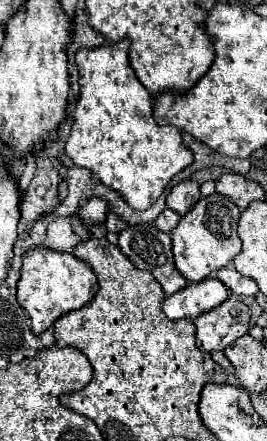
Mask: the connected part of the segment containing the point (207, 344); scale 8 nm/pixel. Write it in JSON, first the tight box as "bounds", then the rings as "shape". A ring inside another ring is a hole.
{"bounds":[195,296,249,352],"shape":[[[231,296],[221,308],[213,308],[213,312],[205,312],[205,316],[195,320],[197,346],[205,352],[225,350],[239,336],[249,332],[249,320],[249,306]]]}

